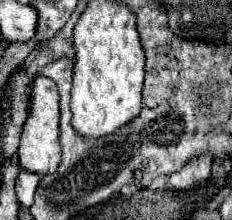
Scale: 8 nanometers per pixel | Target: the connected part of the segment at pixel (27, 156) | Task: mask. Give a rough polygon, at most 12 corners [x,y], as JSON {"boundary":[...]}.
{"boundary":[[51,77],[33,81],[19,165],[37,175],[61,163],[59,93]]}

